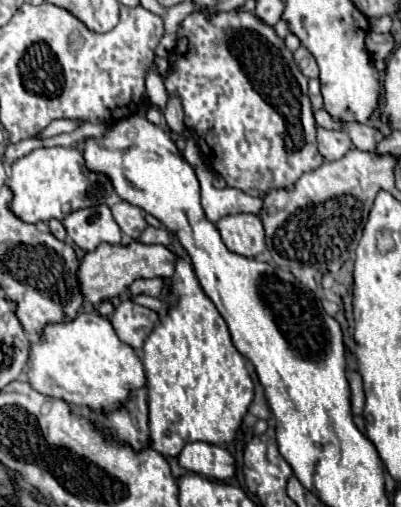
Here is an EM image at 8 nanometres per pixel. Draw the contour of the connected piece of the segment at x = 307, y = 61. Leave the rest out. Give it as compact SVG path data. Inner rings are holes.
M298 47L296 51L294 51L294 59L296 59L296 65L300 67L300 71L306 75L306 77L318 77L318 65L316 65L316 61L314 61L314 57L312 57L312 53L306 49L306 47Z

